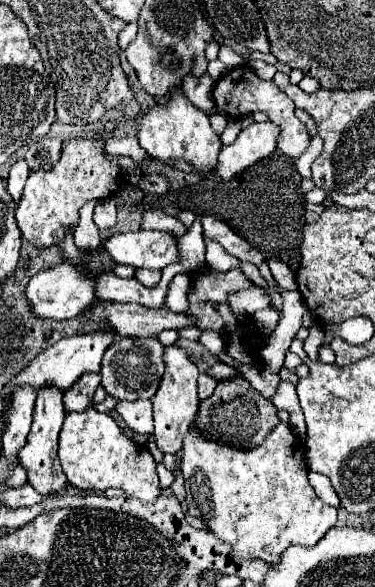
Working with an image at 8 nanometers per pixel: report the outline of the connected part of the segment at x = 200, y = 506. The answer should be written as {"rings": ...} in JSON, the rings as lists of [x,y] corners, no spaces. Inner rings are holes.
{"rings":[[[280,422],[278,428],[272,430],[272,434],[268,434],[266,440],[256,448],[256,452],[244,452],[226,444],[208,442],[196,432],[194,426],[190,426],[188,434],[184,436],[180,468],[186,480],[188,512],[204,520],[206,528],[230,544],[236,556],[242,560],[264,560],[268,564],[280,564],[280,556],[288,546],[312,546],[336,524],[336,508],[326,506],[310,486],[300,438],[286,422]],[[262,464],[268,464],[268,470],[262,470]]]}

